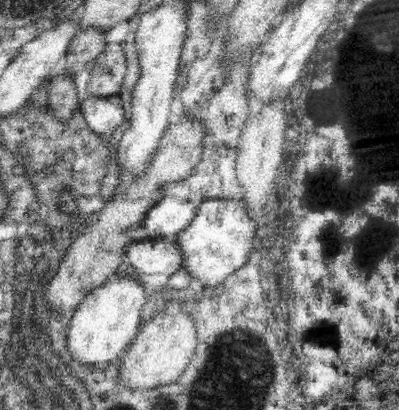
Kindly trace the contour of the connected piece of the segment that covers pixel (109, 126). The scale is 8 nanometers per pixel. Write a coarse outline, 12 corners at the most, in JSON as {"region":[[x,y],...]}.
{"region":[[88,95],[79,107],[85,123],[99,136],[125,120],[120,103]]}

